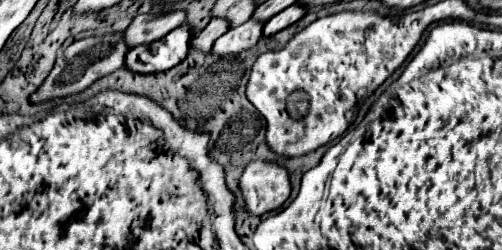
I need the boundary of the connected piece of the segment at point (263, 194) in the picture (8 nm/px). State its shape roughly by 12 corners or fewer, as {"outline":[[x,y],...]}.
{"outline":[[250,162],[240,180],[246,210],[262,216],[290,196],[284,168]]}

